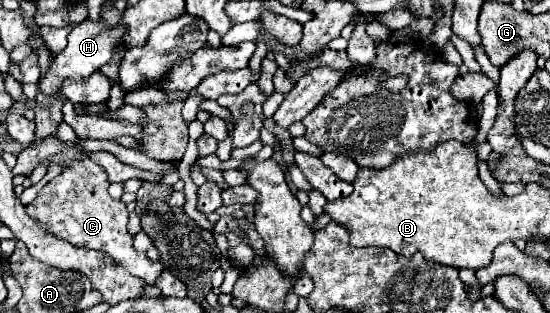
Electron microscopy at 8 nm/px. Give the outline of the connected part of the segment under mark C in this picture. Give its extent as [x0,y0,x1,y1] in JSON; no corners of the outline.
[26,160,162,284]

